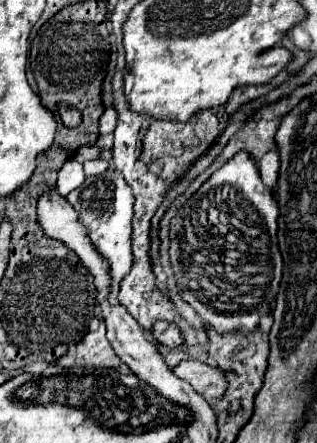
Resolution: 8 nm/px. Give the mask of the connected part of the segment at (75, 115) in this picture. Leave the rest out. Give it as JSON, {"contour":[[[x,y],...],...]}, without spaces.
{"contour":[[[57,104],[57,110],[61,114],[61,120],[67,124],[67,126],[77,126],[81,122],[81,114],[79,110],[67,106],[67,104]]]}

